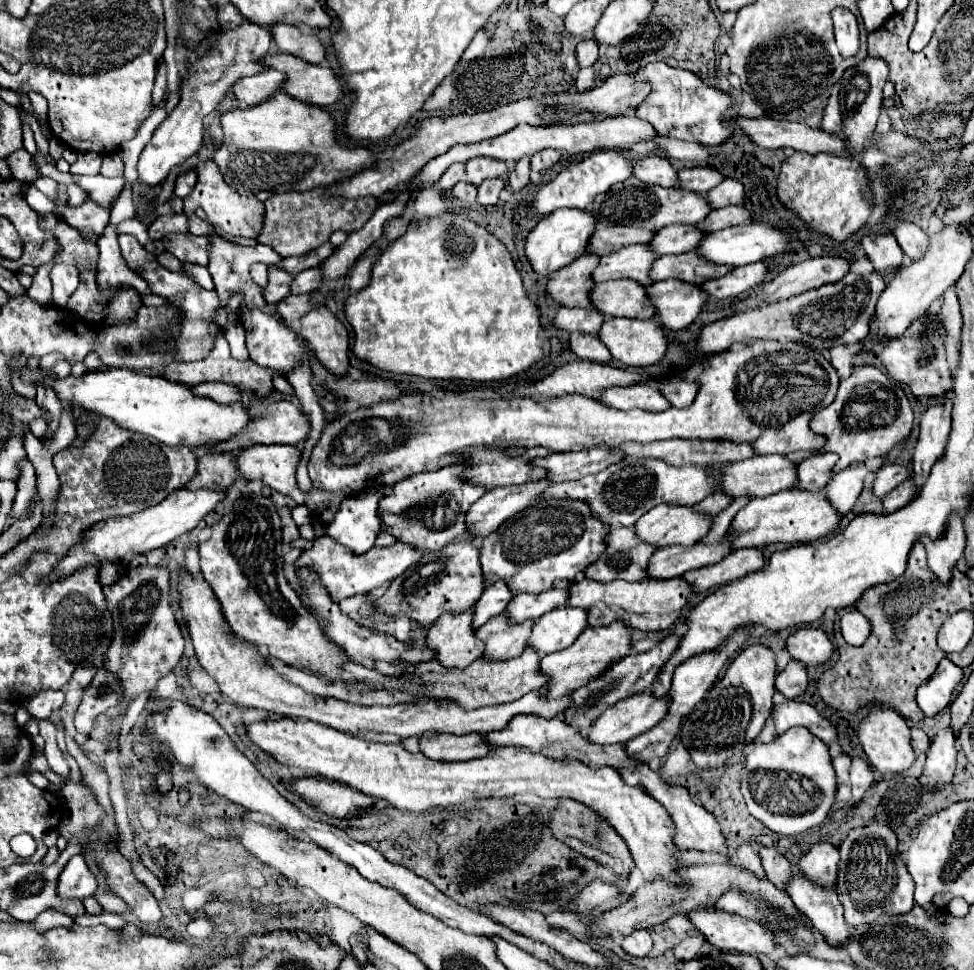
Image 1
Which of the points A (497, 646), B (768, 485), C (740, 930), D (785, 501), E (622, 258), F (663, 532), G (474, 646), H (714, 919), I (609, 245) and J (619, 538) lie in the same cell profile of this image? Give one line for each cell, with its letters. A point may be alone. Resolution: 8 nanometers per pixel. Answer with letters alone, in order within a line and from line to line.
A
B
C H
D
E
F
G
I
J

